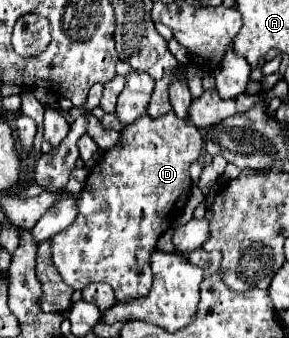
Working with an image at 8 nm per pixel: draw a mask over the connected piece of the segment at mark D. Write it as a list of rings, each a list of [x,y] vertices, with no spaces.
[[[172,112],[162,118],[144,116],[140,122],[136,122],[136,126],[122,130],[122,134],[124,146],[120,146],[120,150],[104,152],[104,156],[94,164],[76,202],[76,220],[66,230],[58,232],[50,242],[52,262],[66,284],[70,284],[74,290],[82,290],[92,282],[108,282],[114,288],[118,302],[130,302],[132,298],[148,294],[152,286],[150,254],[156,250],[158,238],[180,218],[186,206],[192,188],[188,168],[196,158],[200,158],[204,142],[196,126],[180,122],[180,118],[176,118]]]

